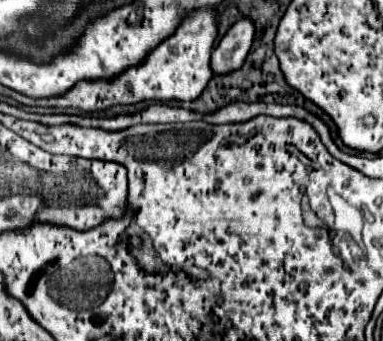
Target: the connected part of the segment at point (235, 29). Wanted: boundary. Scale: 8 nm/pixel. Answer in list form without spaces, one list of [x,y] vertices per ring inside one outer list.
[[[244,17],[238,23],[234,23],[222,37],[220,45],[214,49],[212,71],[222,75],[240,69],[250,51],[252,39],[254,39],[254,21],[250,17]]]

